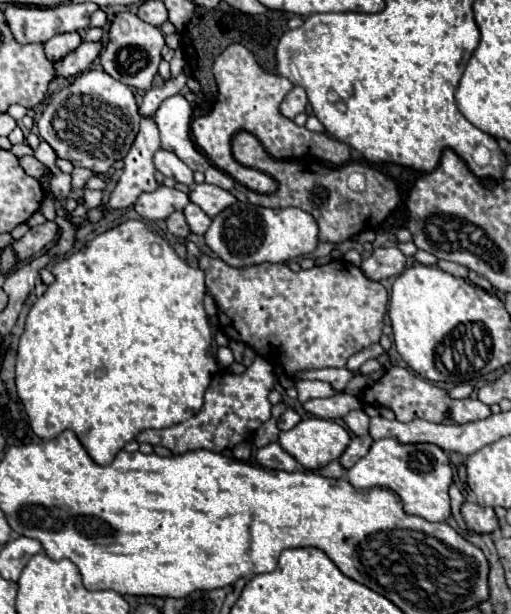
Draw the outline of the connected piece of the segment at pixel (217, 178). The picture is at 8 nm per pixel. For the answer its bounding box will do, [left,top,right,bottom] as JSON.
[204,166,234,190]

